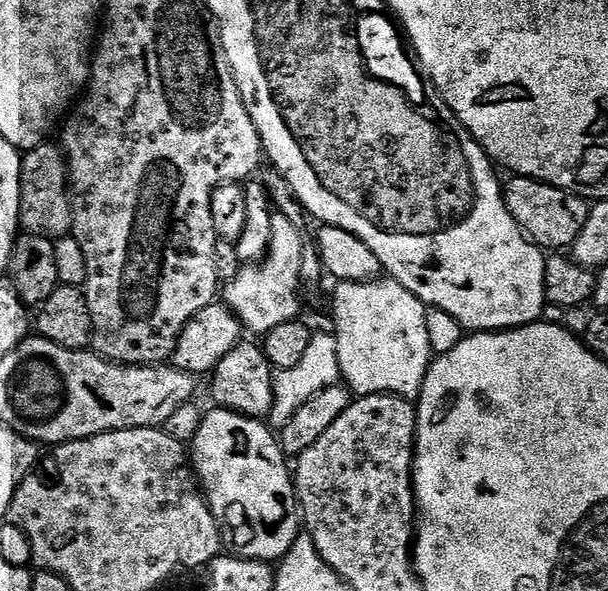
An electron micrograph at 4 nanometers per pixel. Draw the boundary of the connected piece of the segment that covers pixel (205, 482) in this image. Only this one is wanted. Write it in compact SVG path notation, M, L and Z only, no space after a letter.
M212 408L205 413L202 428L198 428L198 436L190 443L190 462L208 499L208 507L220 525L223 541L232 545L231 553L237 558L279 563L302 532L302 515L296 501L294 474L277 435L259 418L231 409Z

